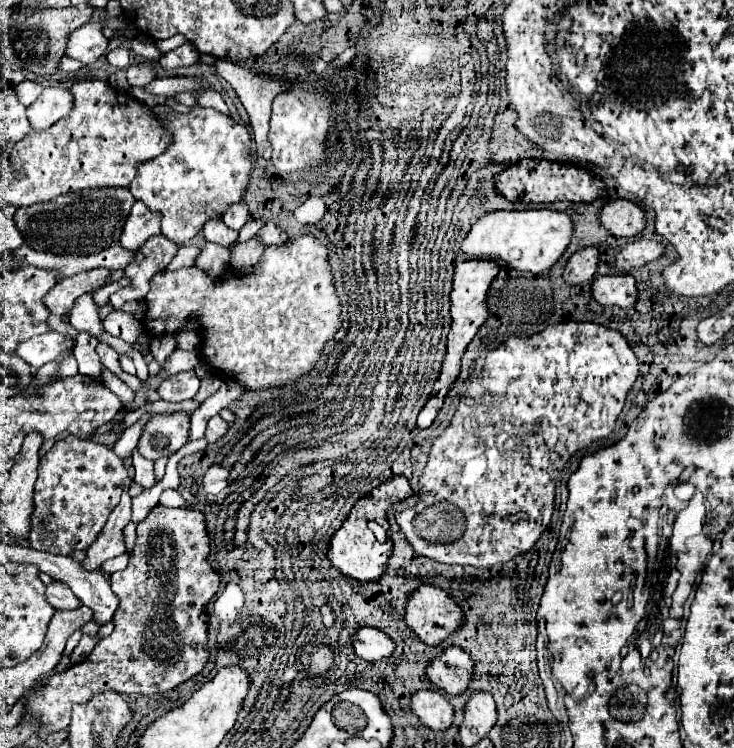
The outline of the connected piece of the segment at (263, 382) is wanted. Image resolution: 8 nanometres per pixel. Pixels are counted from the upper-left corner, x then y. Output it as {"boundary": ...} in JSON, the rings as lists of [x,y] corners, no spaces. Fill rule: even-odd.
{"boundary":[[[304,235],[280,247],[268,247],[262,259],[246,269],[228,269],[220,279],[212,281],[202,269],[162,271],[152,277],[146,295],[148,313],[142,321],[152,335],[176,333],[194,313],[202,317],[202,355],[224,377],[238,379],[248,389],[266,389],[286,385],[300,375],[314,371],[318,353],[324,343],[334,337],[340,327],[338,297],[332,287],[328,267],[328,249],[314,237]]]}

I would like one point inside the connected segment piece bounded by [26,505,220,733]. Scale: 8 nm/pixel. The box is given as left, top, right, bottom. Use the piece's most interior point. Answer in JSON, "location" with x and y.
{"location":[159,640]}

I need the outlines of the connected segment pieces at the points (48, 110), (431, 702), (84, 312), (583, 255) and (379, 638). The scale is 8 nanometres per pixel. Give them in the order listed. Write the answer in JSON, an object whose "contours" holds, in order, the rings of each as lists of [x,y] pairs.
{"contours":[[[[50,85],[44,87],[40,97],[28,107],[28,121],[34,129],[46,129],[54,125],[58,119],[66,117],[72,109],[74,95],[68,87]]],[[[422,689],[410,697],[410,711],[430,729],[444,731],[452,723],[452,705],[440,691]]],[[[84,293],[78,297],[70,311],[70,323],[78,331],[88,331],[90,335],[98,337],[102,333],[102,323],[98,319],[98,307],[92,299],[92,293]]],[[[596,247],[580,249],[568,259],[564,273],[562,273],[562,279],[568,285],[588,283],[596,275],[596,267],[598,267],[598,249]]],[[[358,627],[354,631],[354,653],[364,661],[380,661],[394,651],[392,639],[374,627]]]]}

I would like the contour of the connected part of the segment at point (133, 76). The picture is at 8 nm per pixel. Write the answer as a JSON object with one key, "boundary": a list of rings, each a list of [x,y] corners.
{"boundary":[[[144,63],[132,65],[132,67],[128,69],[128,85],[130,85],[130,87],[144,87],[144,85],[148,85],[154,77],[156,77],[156,73],[154,73],[150,67],[146,67]]]}

